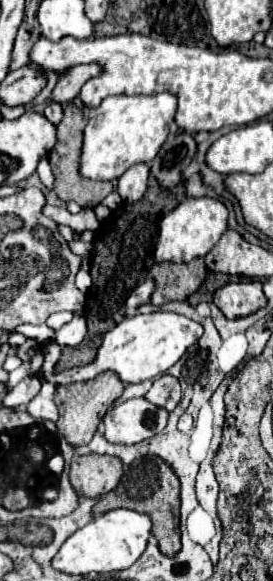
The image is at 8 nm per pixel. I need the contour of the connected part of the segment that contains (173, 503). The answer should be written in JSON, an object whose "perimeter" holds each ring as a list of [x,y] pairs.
{"perimeter":[[[142,457],[134,459],[128,469],[122,475],[122,481],[118,487],[102,497],[98,497],[94,505],[94,517],[104,515],[112,509],[134,509],[140,513],[148,513],[152,517],[152,535],[160,543],[160,551],[168,557],[174,557],[182,549],[180,541],[180,479],[174,475],[174,469],[170,463],[158,457]]]}

